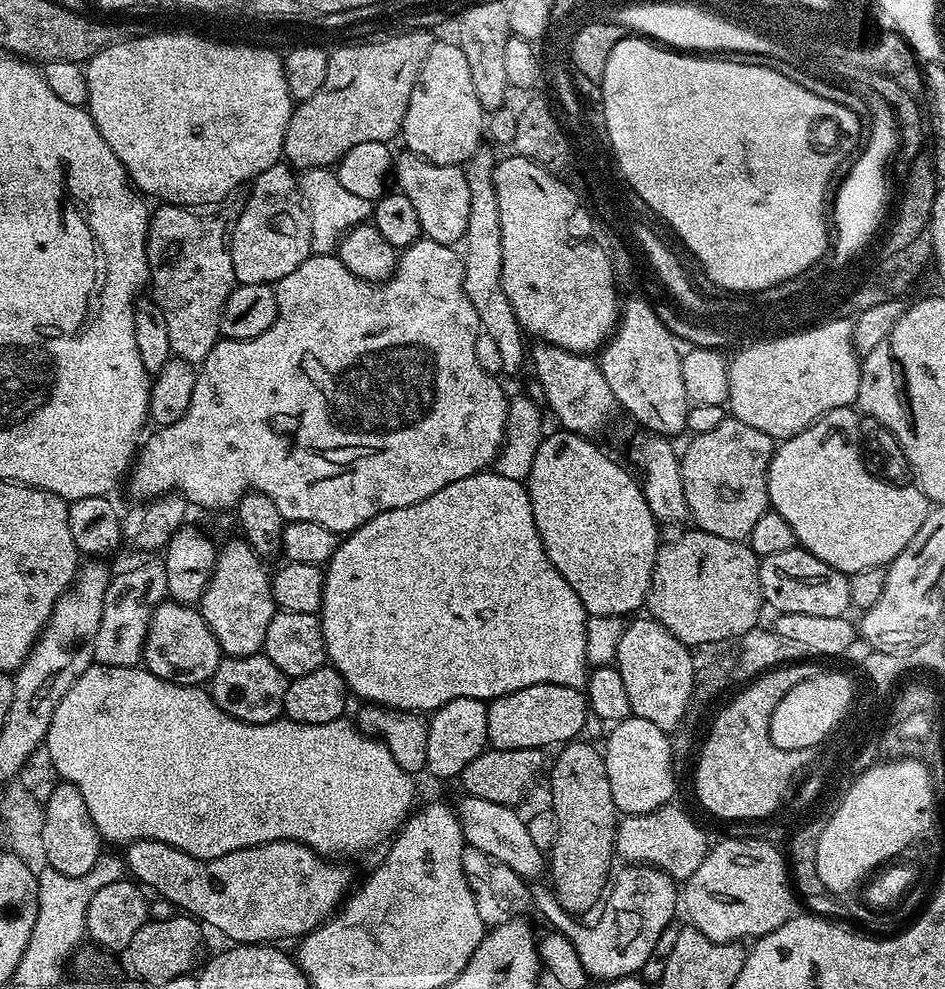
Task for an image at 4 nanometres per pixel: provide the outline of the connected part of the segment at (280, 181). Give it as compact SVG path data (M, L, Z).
M281 162L270 166L270 170L262 170L262 174L258 174L255 180L251 181L248 190L244 209L241 210L236 225L231 225L230 228L230 251L236 282L237 284L275 285L276 281L286 278L290 270L298 270L298 266L302 266L302 262L313 255L310 218L308 211L300 203L297 173L287 163Z

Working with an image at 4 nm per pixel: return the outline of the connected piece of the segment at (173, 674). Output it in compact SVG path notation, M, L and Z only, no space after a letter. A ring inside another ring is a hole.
M165 602L159 604L154 610L148 637L144 643L143 667L153 672L158 678L169 680L175 684L191 684L193 686L204 686L211 681L214 670L220 664L222 653L210 626L200 617L199 611L191 604L177 604Z

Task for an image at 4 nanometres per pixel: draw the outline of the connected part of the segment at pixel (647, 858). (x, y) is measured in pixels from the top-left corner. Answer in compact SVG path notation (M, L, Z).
M676 802L663 804L658 810L624 816L616 826L614 852L617 857L629 865L648 865L664 872L676 882L683 882L702 866L710 847L710 839L696 825L692 816L687 816Z

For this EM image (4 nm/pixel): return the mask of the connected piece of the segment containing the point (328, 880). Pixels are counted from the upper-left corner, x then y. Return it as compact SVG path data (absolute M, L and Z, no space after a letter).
M134 840L127 848L128 853L123 853L122 859L131 879L149 889L152 887L156 896L174 902L177 910L183 910L208 928L217 928L222 935L232 939L229 941L236 944L267 944L280 942L283 936L307 936L339 909L353 883L351 874L340 865L343 863L322 857L313 848L293 840L279 840L253 848L234 850L213 860L199 860L157 840Z

